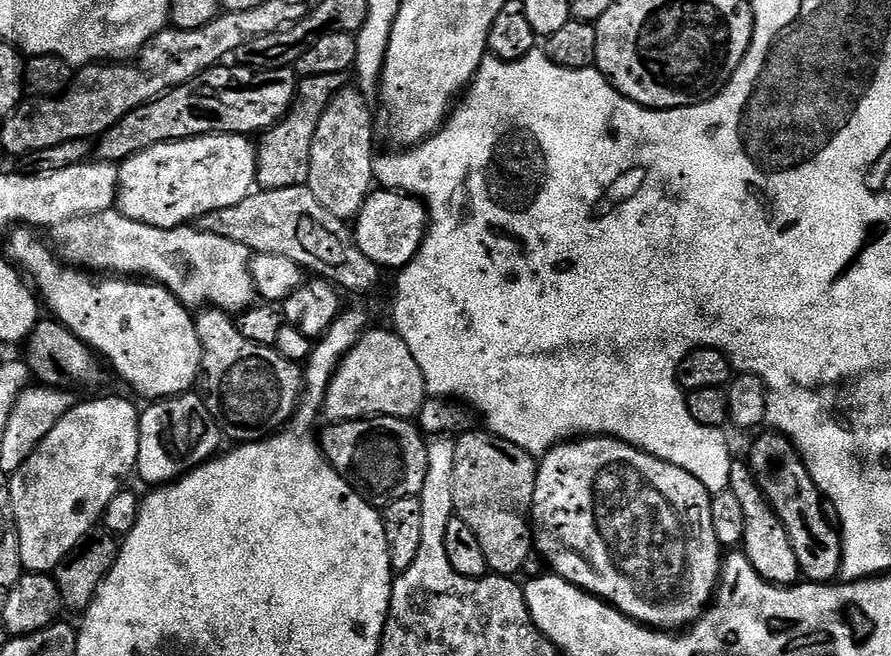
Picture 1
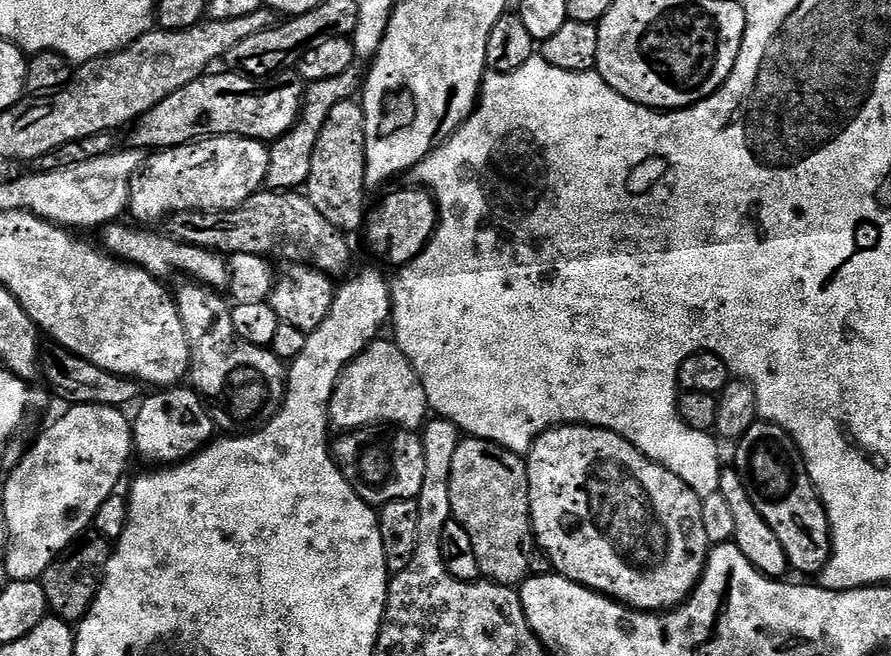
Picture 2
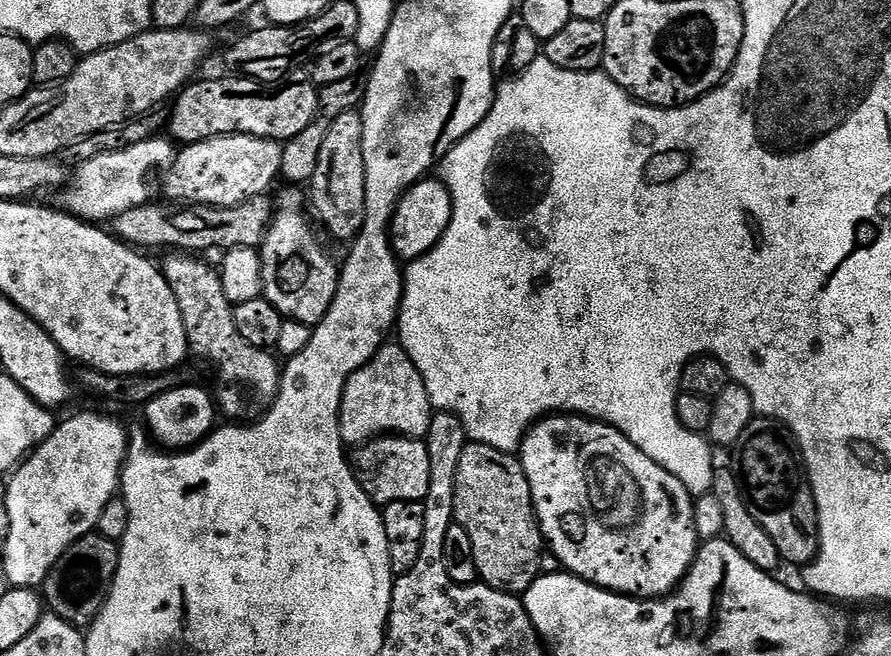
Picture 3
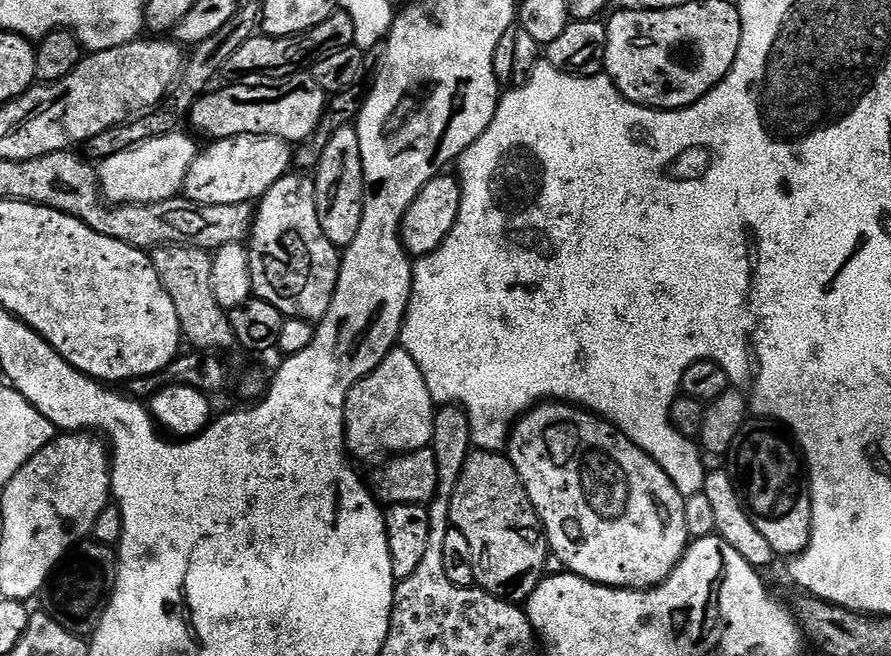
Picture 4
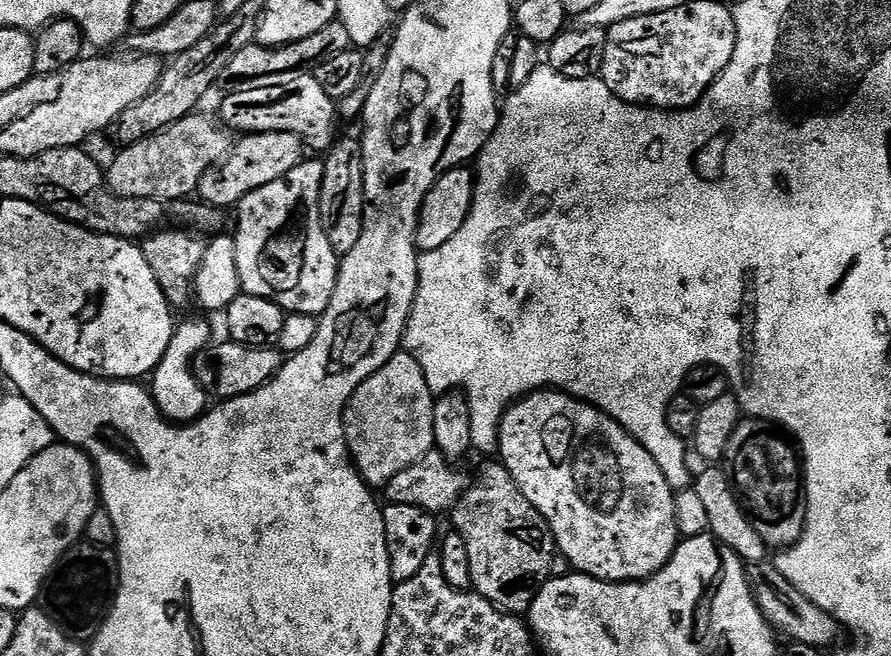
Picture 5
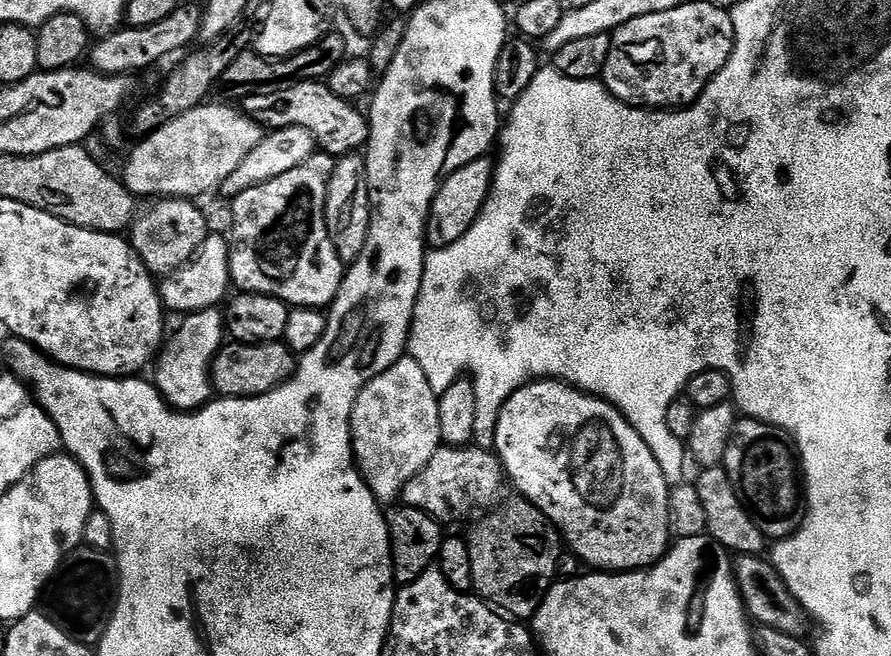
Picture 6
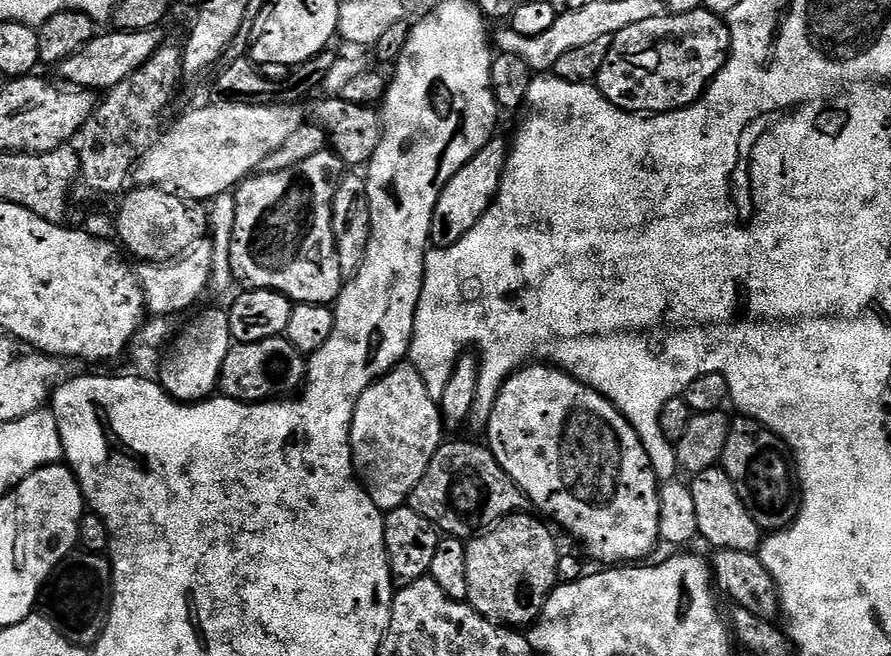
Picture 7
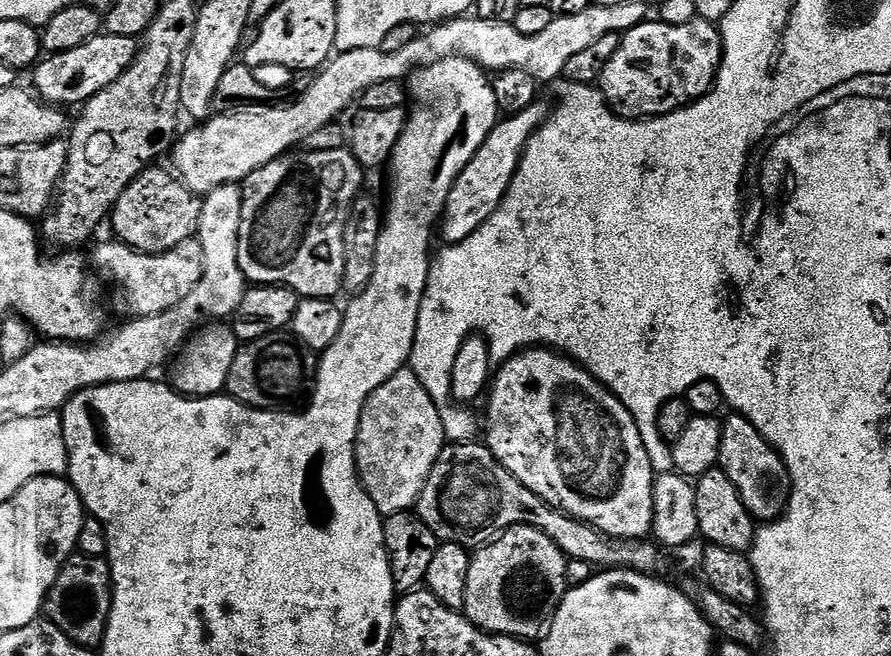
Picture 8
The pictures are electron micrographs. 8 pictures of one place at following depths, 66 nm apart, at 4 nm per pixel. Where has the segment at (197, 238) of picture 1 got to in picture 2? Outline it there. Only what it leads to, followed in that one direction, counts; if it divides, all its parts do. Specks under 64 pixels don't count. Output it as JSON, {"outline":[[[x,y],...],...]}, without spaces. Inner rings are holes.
{"outline":[[[113,222],[105,224],[102,228],[104,241],[102,247],[105,252],[138,268],[144,268],[152,276],[165,278],[175,272],[181,272],[184,278],[208,285],[209,288],[224,290],[230,284],[230,268],[225,257],[218,252],[212,252],[208,248],[199,248],[193,244],[184,244],[181,240],[175,240],[173,236],[156,232],[139,232],[131,228],[125,222]]]}

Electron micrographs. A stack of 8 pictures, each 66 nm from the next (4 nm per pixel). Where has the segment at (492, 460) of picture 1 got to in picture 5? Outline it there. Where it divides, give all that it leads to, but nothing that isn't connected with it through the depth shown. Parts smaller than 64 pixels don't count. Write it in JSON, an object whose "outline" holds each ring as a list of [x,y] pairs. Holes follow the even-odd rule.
{"outline":[[[488,464],[476,476],[476,481],[465,487],[460,500],[450,513],[455,531],[466,542],[466,554],[470,554],[470,578],[476,595],[484,596],[502,612],[524,614],[531,608],[540,587],[550,579],[550,562],[558,554],[556,539],[542,518],[542,514],[529,502],[526,494],[518,490],[514,478],[503,464]]]}

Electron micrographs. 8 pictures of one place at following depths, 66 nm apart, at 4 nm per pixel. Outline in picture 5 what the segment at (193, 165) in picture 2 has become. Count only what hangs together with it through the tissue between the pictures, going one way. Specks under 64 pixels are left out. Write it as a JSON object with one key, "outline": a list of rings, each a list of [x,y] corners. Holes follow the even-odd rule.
{"outline":[[[258,132],[245,135],[235,141],[231,154],[225,156],[217,167],[202,177],[198,189],[199,199],[213,208],[231,209],[242,198],[246,198],[246,194],[266,186],[266,182],[274,182],[274,178],[282,178],[286,170],[294,170],[294,166],[298,166],[305,156],[306,145],[294,134]]]}

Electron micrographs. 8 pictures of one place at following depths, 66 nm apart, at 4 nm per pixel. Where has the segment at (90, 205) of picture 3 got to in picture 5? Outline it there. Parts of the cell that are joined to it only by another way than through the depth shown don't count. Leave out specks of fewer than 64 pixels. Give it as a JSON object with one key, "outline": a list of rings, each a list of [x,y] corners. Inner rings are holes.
{"outline":[[[200,115],[182,118],[165,132],[154,134],[129,148],[120,148],[116,161],[106,168],[108,187],[117,196],[126,198],[182,200],[191,197],[199,189],[202,177],[217,167],[234,148],[229,129]]]}

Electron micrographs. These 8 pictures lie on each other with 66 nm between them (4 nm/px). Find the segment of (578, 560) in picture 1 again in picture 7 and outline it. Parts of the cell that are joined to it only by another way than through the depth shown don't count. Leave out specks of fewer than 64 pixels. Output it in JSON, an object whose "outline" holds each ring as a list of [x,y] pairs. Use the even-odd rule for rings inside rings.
{"outline":[[[543,362],[529,364],[527,368],[520,368],[513,372],[512,377],[502,386],[502,390],[494,402],[486,435],[488,435],[488,440],[486,439],[487,448],[494,454],[498,466],[502,466],[502,470],[506,470],[506,474],[510,474],[512,481],[519,486],[527,503],[533,504],[537,508],[535,511],[541,517],[551,521],[557,529],[559,529],[558,527],[565,528],[594,559],[601,560],[601,565],[620,566],[625,562],[647,561],[644,559],[655,550],[656,544],[661,543],[660,527],[658,526],[661,485],[656,479],[652,469],[652,460],[647,457],[640,436],[630,426],[626,417],[601,392],[595,392],[590,386],[578,382],[569,372],[563,372],[560,368],[551,367]]]}

